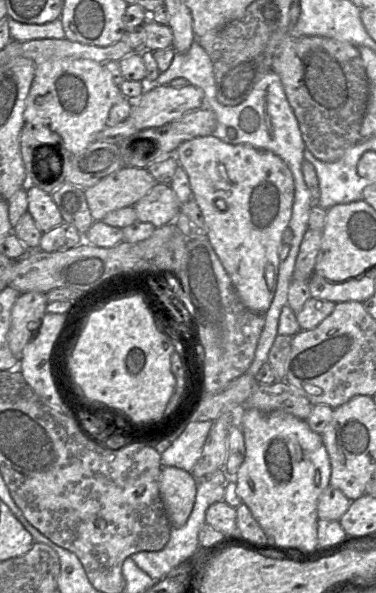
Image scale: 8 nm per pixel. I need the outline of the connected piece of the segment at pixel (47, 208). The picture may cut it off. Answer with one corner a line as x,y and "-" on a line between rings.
29,187
26,192
28,199
27,212
30,213
42,233
64,222
51,194
37,187

